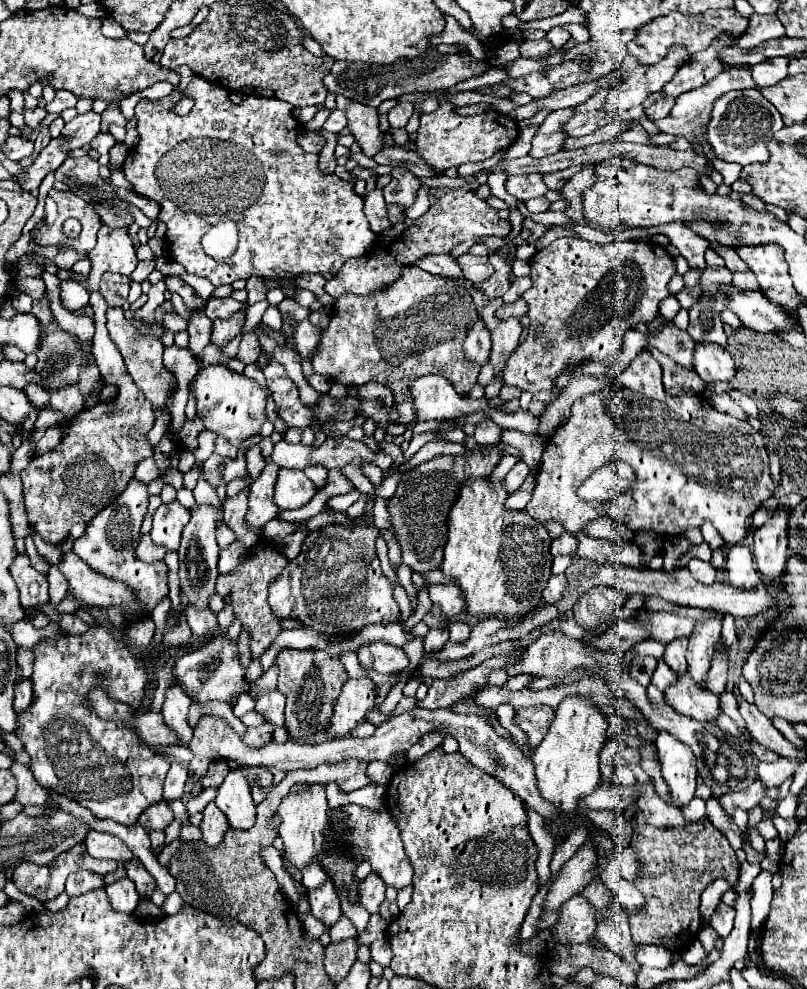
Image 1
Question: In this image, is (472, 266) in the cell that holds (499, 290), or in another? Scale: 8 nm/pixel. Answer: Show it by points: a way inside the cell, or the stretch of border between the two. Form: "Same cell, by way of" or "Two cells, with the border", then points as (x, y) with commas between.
Two cells, with the border (474, 284), (485, 281), (485, 279), (488, 279), (494, 273), (494, 267), (491, 265), (489, 256)

